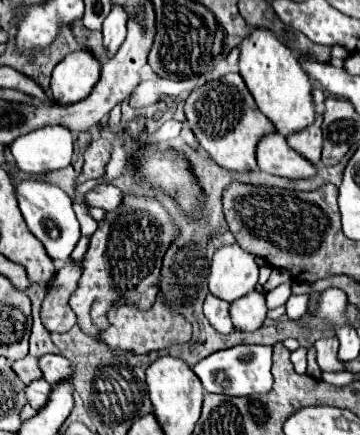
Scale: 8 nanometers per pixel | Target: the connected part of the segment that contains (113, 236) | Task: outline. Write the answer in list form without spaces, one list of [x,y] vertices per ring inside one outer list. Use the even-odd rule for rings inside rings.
[[[124,193],[118,209],[108,211],[98,229],[94,231],[88,251],[82,259],[82,275],[70,307],[78,317],[80,329],[96,337],[98,331],[108,327],[104,311],[116,307],[116,303],[136,303],[136,307],[150,307],[160,289],[162,259],[168,247],[174,243],[174,221],[156,197]]]

